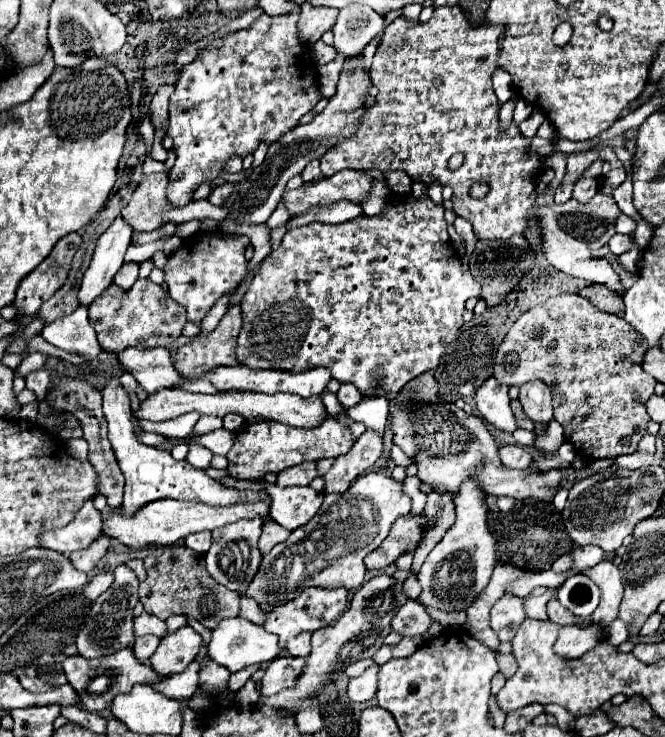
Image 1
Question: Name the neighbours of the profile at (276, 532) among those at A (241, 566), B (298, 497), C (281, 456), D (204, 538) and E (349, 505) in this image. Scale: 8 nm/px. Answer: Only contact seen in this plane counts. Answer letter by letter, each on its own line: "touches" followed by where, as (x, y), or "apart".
A: touches (258, 539)
B: touches (279, 524)
C: apart
D: apart
E: touches (277, 543)

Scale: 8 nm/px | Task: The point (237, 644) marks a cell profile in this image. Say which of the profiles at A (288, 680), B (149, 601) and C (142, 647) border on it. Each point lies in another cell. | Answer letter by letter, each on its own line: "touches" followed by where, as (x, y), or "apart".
A: touches (271, 661)
B: touches (224, 619)
C: apart

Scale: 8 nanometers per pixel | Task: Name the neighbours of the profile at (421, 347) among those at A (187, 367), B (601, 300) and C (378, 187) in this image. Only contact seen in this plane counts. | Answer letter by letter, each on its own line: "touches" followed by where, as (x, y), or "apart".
A: touches (238, 335)
B: apart
C: touches (382, 208)

